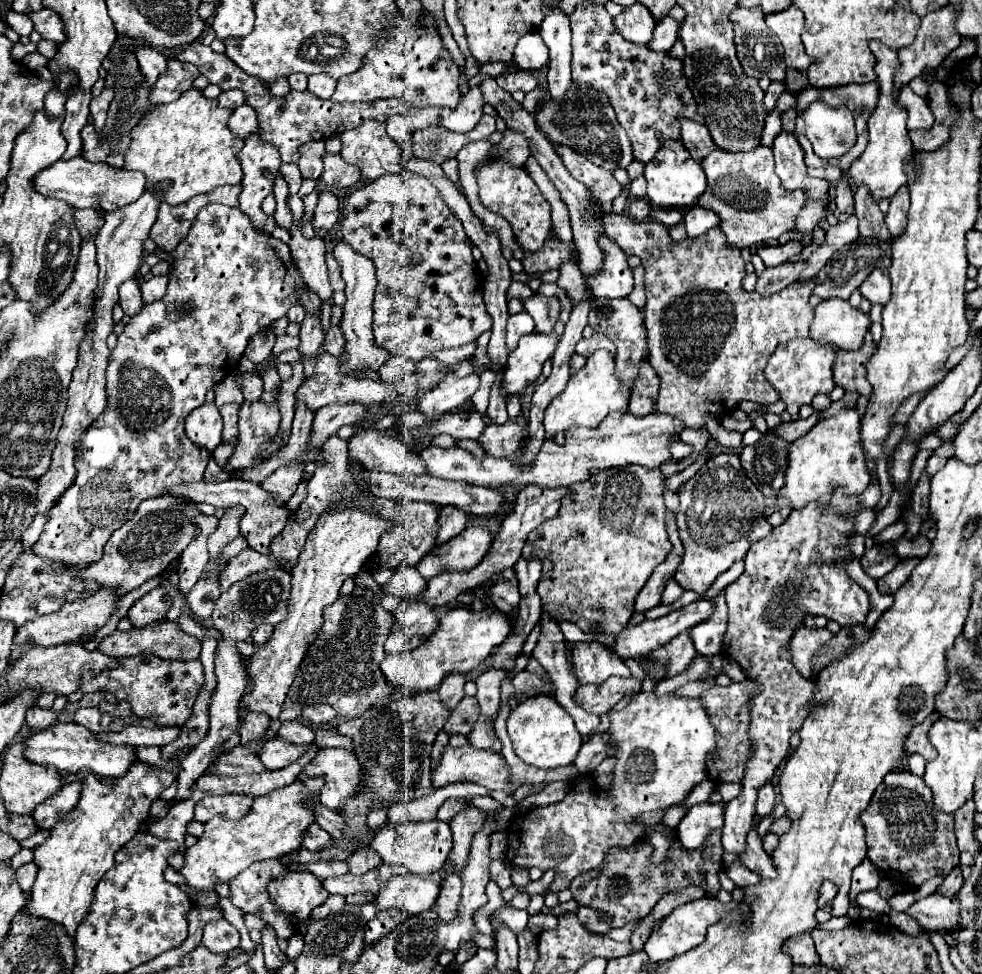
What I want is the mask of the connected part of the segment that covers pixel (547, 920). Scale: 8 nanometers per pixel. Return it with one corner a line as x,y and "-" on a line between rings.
537,914
529,916
528,929
537,935
544,930
549,930
557,927
557,917
552,914

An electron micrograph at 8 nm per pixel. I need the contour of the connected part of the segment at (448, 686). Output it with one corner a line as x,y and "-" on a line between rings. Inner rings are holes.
447,676
447,680
443,680
443,684
439,686
439,696
441,700
453,710
461,698
465,696
463,694
463,686
465,686
465,676

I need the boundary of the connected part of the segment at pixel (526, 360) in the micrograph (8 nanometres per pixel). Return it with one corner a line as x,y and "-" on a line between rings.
533,332
519,340
519,346
509,352
503,378
503,394
523,392
541,376
543,362
549,360
559,344
557,332

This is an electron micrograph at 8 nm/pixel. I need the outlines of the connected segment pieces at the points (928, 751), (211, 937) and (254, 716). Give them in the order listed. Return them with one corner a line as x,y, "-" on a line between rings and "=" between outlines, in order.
934,711
921,724
915,726
915,728
909,732
909,738
907,738
907,752
917,752
917,754
921,754
927,762
937,757
937,751
931,746
928,736
931,726
933,726
937,720
941,720
941,714
=
221,918
221,920
209,922
203,928
203,944
211,952
225,954
225,952
229,952
229,950
233,950
233,948
239,946
239,932
227,920
=
247,706
239,708
239,714
241,714
241,728
239,728
241,744
261,742
269,724
269,716
263,712
251,712

